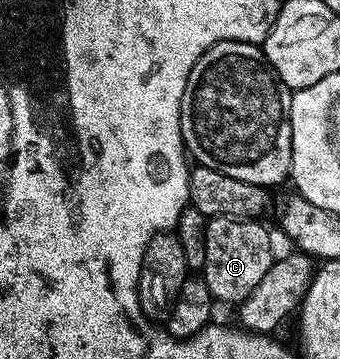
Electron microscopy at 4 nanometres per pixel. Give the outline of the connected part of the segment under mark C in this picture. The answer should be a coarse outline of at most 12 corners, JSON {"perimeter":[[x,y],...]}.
{"perimeter":[[211,216],[200,278],[237,306],[274,265],[257,219]]}

